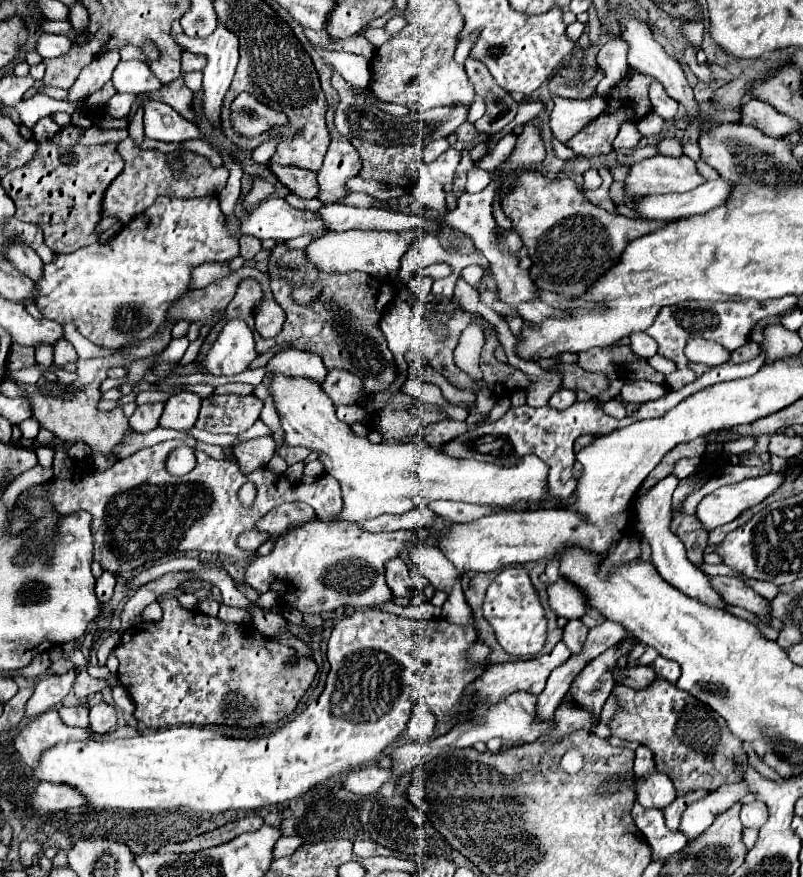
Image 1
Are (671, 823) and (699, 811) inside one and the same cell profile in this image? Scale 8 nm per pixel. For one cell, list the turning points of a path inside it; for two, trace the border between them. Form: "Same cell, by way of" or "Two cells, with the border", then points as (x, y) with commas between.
Two cells, with the border (680, 829), (680, 822), (683, 818), (683, 813), (685, 812), (685, 809), (688, 806), (694, 804), (694, 802), (706, 798), (706, 796), (709, 793)

